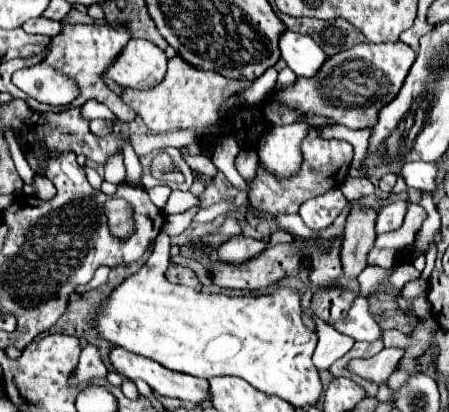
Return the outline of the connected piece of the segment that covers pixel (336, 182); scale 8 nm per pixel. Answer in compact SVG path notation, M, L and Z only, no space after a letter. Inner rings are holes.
M310 128L302 140L302 166L300 166L298 174L294 174L290 178L278 178L272 172L268 172L262 166L262 162L258 162L256 176L252 180L246 180L248 182L248 198L258 212L264 212L270 216L296 214L302 202L316 198L316 196L322 196L330 188L342 186L342 182L348 176L352 156L354 156L354 150L348 142L334 140L334 138L332 140L320 138L318 128Z

